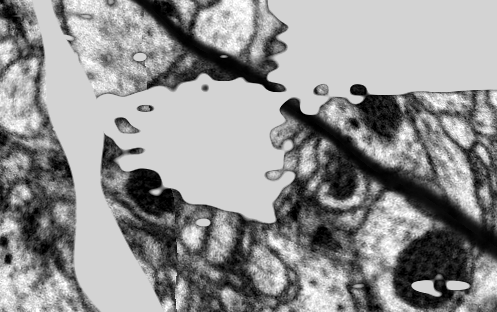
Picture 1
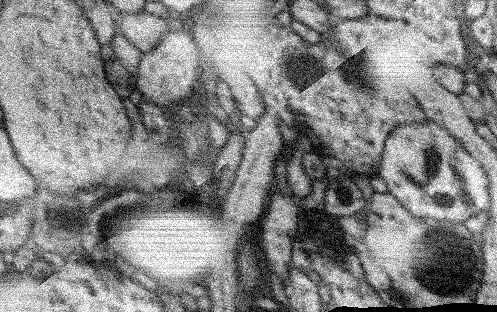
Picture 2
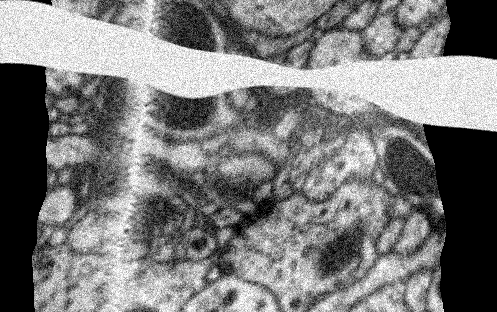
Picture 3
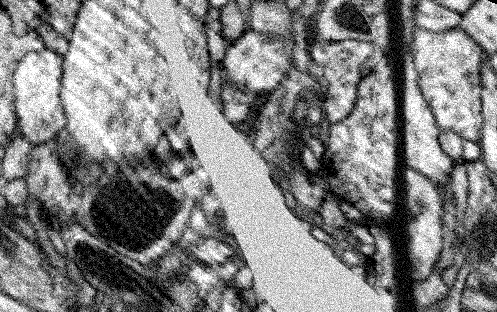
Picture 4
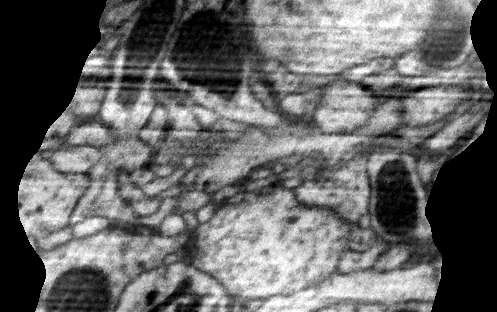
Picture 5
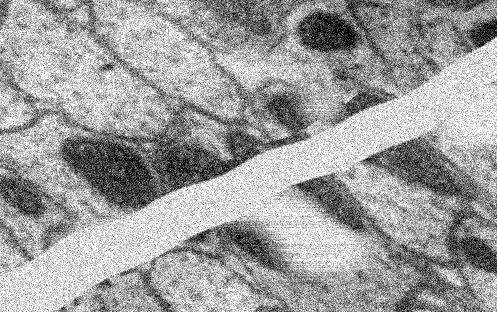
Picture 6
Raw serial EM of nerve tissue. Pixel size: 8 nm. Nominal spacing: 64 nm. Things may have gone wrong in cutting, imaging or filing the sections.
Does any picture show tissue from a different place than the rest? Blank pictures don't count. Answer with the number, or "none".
6

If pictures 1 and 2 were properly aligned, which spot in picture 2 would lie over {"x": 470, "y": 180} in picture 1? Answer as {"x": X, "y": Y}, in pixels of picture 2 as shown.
{"x": 467, "y": 119}

